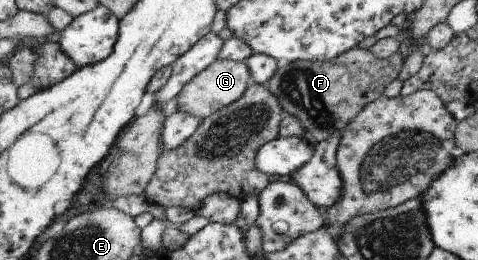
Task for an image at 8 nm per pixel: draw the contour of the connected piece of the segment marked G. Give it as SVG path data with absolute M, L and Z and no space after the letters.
M217 59L208 69L202 70L189 84L185 85L180 97L176 98L178 110L199 117L202 121L212 114L237 102L249 88L252 72L246 61L230 61Z

